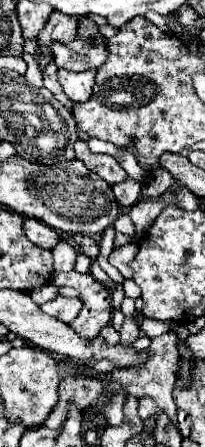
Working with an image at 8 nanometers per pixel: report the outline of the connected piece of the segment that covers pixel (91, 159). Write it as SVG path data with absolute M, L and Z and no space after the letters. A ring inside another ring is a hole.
M78 140L74 144L74 150L76 150L76 158L82 160L92 172L96 172L104 180L108 180L108 184L118 184L118 182L124 182L128 178L128 174L124 172L124 168L118 164L116 158L112 158L108 154L90 152L86 142Z

